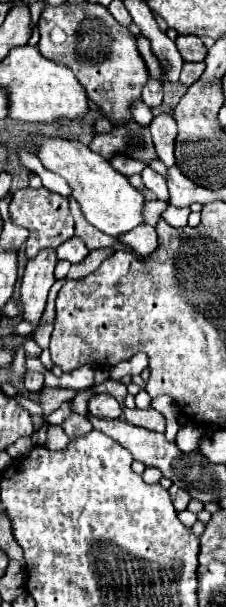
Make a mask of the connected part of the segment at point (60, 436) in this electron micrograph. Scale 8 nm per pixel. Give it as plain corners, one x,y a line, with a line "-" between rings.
48,426
48,440
46,440
46,446
50,448
50,450
62,450
62,448
66,448
66,444
68,444
68,436
66,436
66,432
64,432
64,428
62,426

